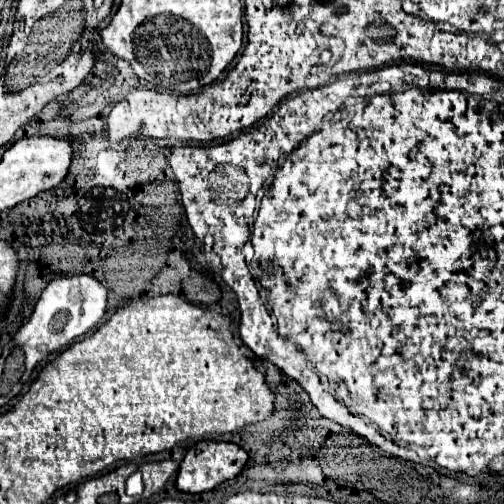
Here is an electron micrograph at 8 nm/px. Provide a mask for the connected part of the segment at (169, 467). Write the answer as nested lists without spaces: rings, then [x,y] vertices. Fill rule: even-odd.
[[[170,459],[160,461],[160,463],[142,463],[138,467],[138,471],[142,473],[142,479],[144,479],[144,493],[142,493],[142,497],[150,497],[156,491],[160,491],[164,487],[164,483],[172,475],[176,475],[178,463],[170,461]]]

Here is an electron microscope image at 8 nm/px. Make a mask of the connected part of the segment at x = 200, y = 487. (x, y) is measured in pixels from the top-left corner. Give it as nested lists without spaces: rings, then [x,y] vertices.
[[[200,441],[188,449],[180,463],[180,471],[176,475],[176,489],[182,493],[204,493],[214,489],[218,483],[236,477],[248,461],[248,453],[242,451],[234,443],[218,443],[218,441]]]

